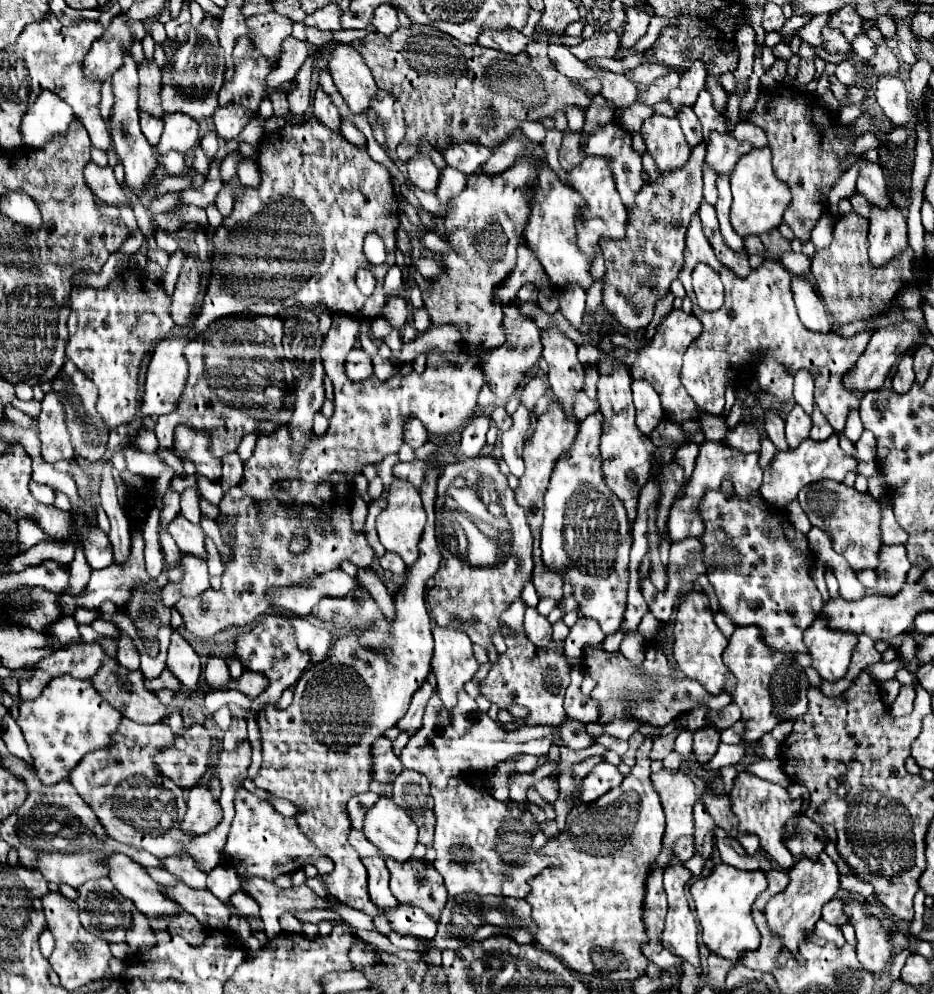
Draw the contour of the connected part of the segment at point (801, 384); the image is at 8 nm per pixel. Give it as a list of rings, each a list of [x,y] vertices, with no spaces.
[[[800,371],[794,377],[794,399],[796,399],[796,403],[804,405],[804,411],[808,415],[812,415],[812,409],[814,409],[814,381],[812,381],[810,373]]]

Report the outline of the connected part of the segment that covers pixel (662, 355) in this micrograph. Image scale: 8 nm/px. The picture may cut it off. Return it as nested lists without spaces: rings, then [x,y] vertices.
[[[672,311],[658,327],[658,333],[654,335],[654,339],[638,351],[638,355],[642,355],[640,367],[632,365],[632,377],[634,379],[646,379],[654,385],[654,389],[660,395],[662,407],[678,421],[694,419],[699,412],[698,406],[693,399],[688,396],[682,381],[680,381],[680,365],[682,365],[682,355],[686,353],[688,345],[698,339],[698,335],[702,333],[702,325],[700,319],[694,315],[686,315],[684,311]]]

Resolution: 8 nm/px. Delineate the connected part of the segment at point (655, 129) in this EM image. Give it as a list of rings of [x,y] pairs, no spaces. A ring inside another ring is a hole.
[[[652,115],[642,125],[642,137],[660,171],[680,169],[690,157],[690,147],[676,117]]]

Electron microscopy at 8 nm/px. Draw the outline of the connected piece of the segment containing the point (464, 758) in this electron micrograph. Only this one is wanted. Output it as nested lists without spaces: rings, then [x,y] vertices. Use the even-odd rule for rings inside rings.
[[[462,691],[462,703],[456,705],[456,711],[444,709],[440,697],[434,693],[426,705],[424,725],[414,737],[410,737],[408,745],[402,749],[400,761],[404,769],[418,771],[426,775],[426,779],[432,785],[444,789],[450,777],[494,767],[500,761],[514,757],[516,753],[544,757],[548,755],[554,743],[564,745],[572,751],[580,751],[590,747],[594,743],[594,737],[588,735],[584,723],[572,717],[566,717],[560,725],[534,725],[534,727],[518,727],[514,731],[506,731],[502,725],[498,725],[486,713],[482,713],[476,707],[476,701],[466,691]]]

